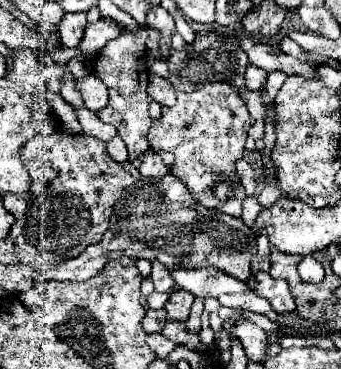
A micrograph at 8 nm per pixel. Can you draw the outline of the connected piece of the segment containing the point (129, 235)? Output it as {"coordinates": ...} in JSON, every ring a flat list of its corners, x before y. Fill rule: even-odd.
{"coordinates":[[172,174,162,178,140,178,132,190,126,190,122,196,122,202,114,208,114,218,108,224,108,230,104,232,102,240,96,246,88,246,80,256,70,258,64,264,52,266,46,270,46,280,60,280,60,282,72,282,72,280,90,280,100,272,110,258,124,258,130,256,134,260,146,258,150,262,158,260,168,270,196,270,196,268,218,268,224,274,230,274,238,280,248,280,250,276,250,262,256,256,256,234,252,228,248,228,242,218,234,218,222,212,212,212,196,204,188,192,186,186]]}

